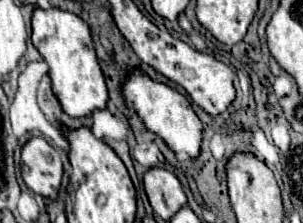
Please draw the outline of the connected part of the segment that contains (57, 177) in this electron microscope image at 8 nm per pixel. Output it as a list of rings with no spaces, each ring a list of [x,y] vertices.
[[[42,137],[30,139],[22,149],[22,177],[30,191],[56,199],[62,183],[62,161],[58,151]]]

